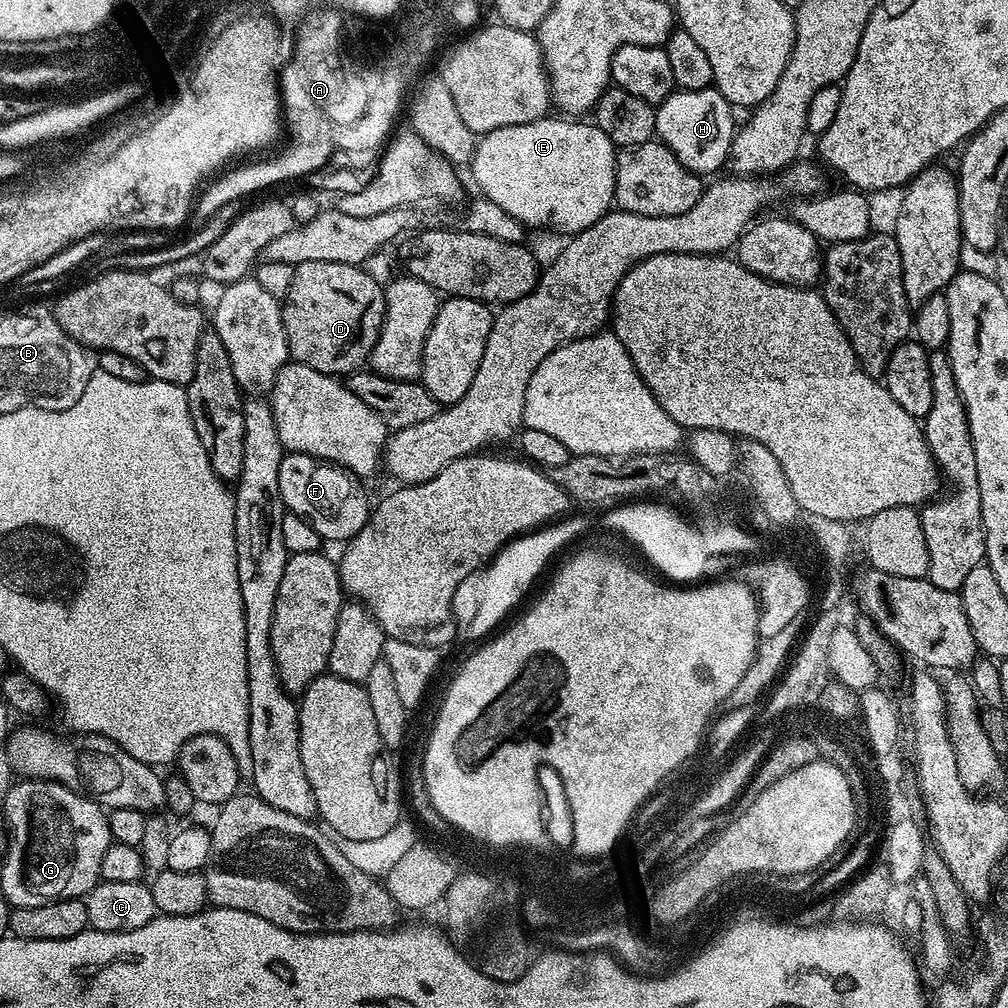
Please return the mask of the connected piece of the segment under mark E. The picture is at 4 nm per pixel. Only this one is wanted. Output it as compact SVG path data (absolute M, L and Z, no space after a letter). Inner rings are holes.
M576 118L552 119L535 120L518 126L502 126L498 130L483 133L477 139L476 152L471 158L470 169L472 168L472 176L476 179L477 186L480 187L479 195L485 200L494 202L494 206L502 206L502 210L506 210L506 214L510 214L510 218L518 218L518 222L529 229L549 228L552 232L575 234L594 226L594 222L598 222L598 218L602 218L613 207L616 194L616 154L618 149L610 142L610 138L606 138L606 134L602 134L602 130L594 122L579 124L581 121Z

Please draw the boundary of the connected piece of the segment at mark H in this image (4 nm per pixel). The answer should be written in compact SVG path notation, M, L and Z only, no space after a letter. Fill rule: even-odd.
M711 86L700 90L674 90L656 109L655 139L666 144L668 149L690 170L701 178L711 177L720 167L729 163L732 154L732 139L738 131L737 113L733 105L717 88Z

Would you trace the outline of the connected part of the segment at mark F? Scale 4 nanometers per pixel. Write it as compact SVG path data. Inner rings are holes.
M288 452L278 470L278 490L285 509L306 518L325 541L347 542L366 526L370 503L360 484L351 472L301 452Z

